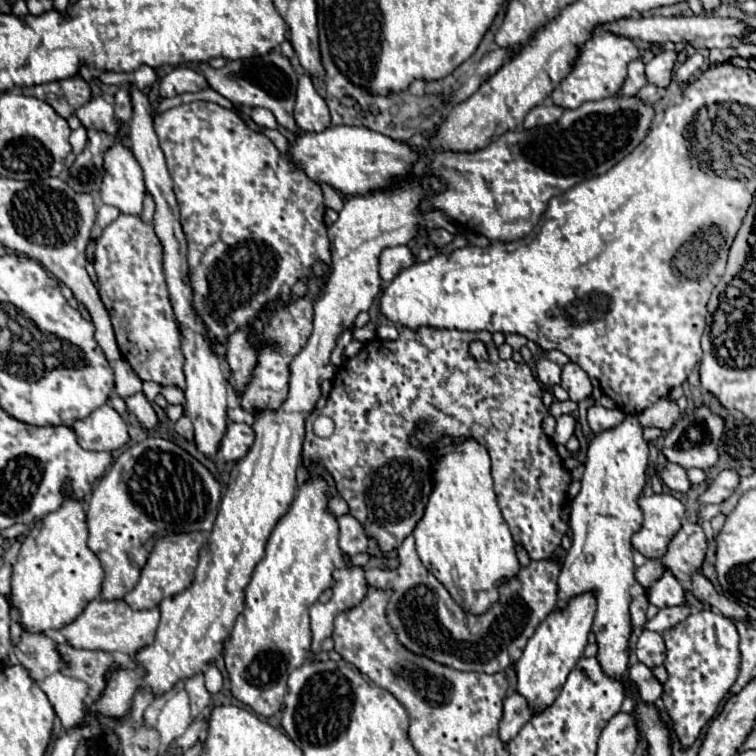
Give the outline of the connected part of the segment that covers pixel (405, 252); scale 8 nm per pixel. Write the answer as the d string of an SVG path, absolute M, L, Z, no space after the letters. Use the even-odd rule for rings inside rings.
M393 246L393 248L385 248L381 254L381 268L379 274L383 278L383 282L391 282L401 268L407 268L411 264L415 264L415 256L411 254L411 250L407 246Z

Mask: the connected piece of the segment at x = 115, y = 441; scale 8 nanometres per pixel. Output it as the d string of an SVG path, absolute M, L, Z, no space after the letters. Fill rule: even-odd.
M107 404L85 420L73 424L77 440L85 450L117 450L129 442L125 420Z

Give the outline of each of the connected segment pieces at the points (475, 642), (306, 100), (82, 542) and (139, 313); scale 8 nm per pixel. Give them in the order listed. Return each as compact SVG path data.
M413 536L397 548L397 554L399 566L395 570L367 570L365 576L369 586L391 590L387 622L395 628L399 644L407 650L461 672L497 674L515 664L535 628L553 612L557 602L557 576L561 568L553 560L531 562L527 568L521 568L515 578L501 584L499 602L485 614L473 616L457 606L445 586L421 564Z
M309 74L299 78L297 102L295 102L295 122L305 132L323 132L331 126L329 110L325 100L317 94Z
M63 486L63 504L33 524L13 566L11 602L21 612L21 626L47 632L73 622L91 600L101 596L103 576L99 558L87 546L83 502L69 494L69 486Z
M119 216L113 224L103 230L101 238L97 240L95 272L99 278L99 296L111 316L119 350L129 362L129 366L135 370L135 374L141 380L153 380L161 386L175 384L179 388L185 388L179 326L171 312L171 302L163 276L163 250L153 232L153 226L141 222L139 216Z

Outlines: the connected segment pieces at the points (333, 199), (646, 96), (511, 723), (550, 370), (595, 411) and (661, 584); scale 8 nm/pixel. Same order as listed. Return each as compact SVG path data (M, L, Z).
M323 186L323 196L325 196L325 204L329 208L333 208L335 212L339 212L343 208L343 200L339 198L339 194L331 186Z
M647 83L643 88L641 88L636 96L641 98L643 102L649 102L650 104L653 104L663 98L665 93L666 89L662 89Z
M517 692L509 698L505 698L503 700L503 718L499 722L499 738L507 744L511 738L517 736L517 732L523 728L523 724L527 724L531 714L533 712L531 712L527 700L523 700L523 696L519 696Z
M541 358L537 362L537 378L545 384L545 386L555 386L561 380L561 366L557 366L555 362Z
M591 406L587 412L587 424L589 428L599 434L607 428L615 428L615 424L619 424L619 420L623 420L623 412L619 408L603 408L603 406Z
M665 570L663 576L659 580L655 580L655 584L645 588L645 596L647 596L649 604L655 604L657 608L685 604L685 590L675 580L671 570Z

